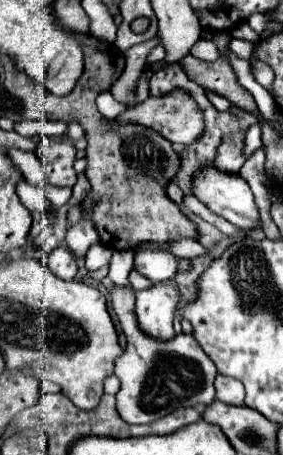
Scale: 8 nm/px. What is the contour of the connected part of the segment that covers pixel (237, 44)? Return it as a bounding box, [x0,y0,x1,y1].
[230,39,254,59]

